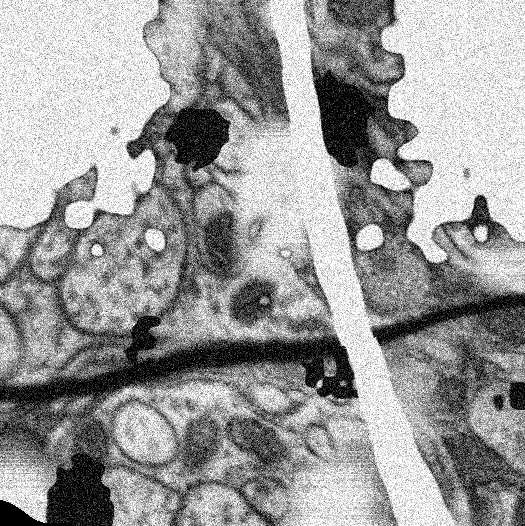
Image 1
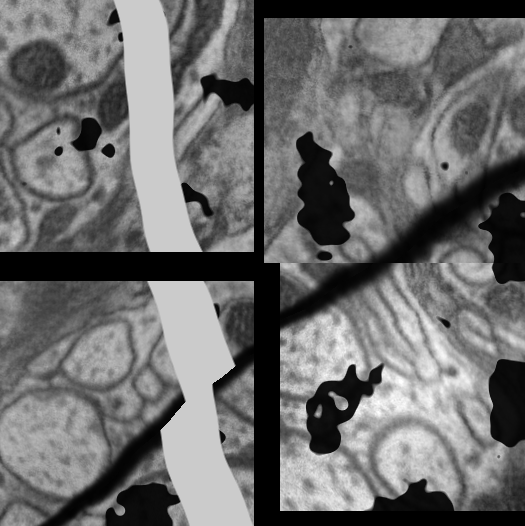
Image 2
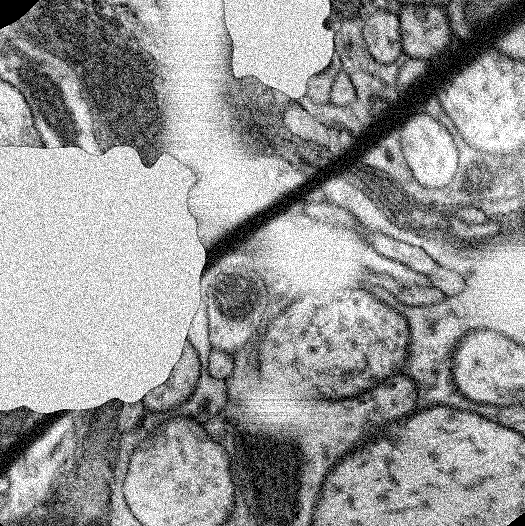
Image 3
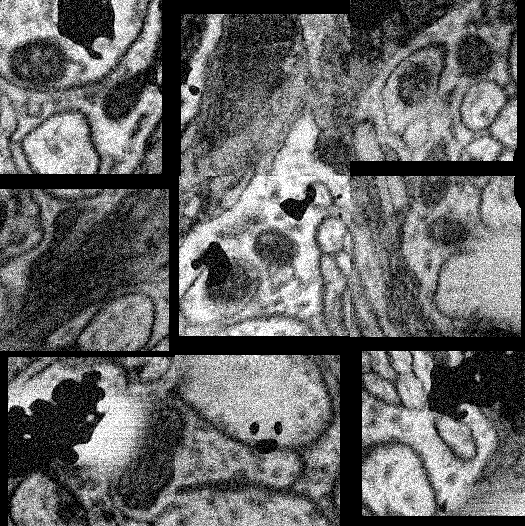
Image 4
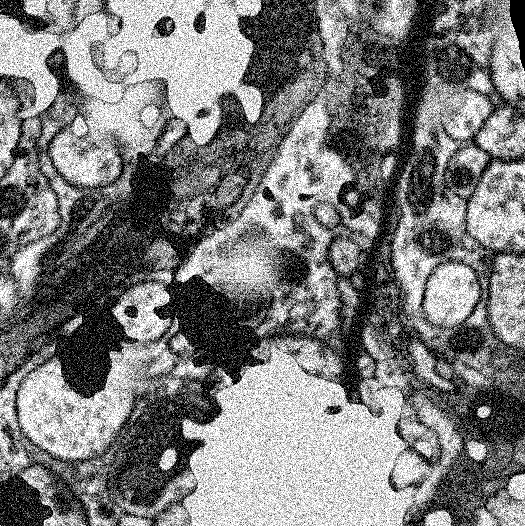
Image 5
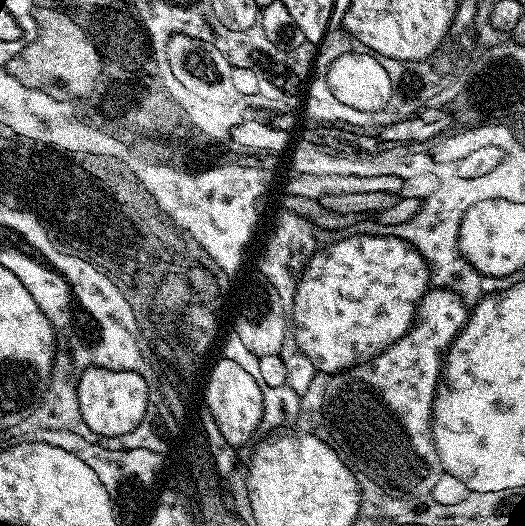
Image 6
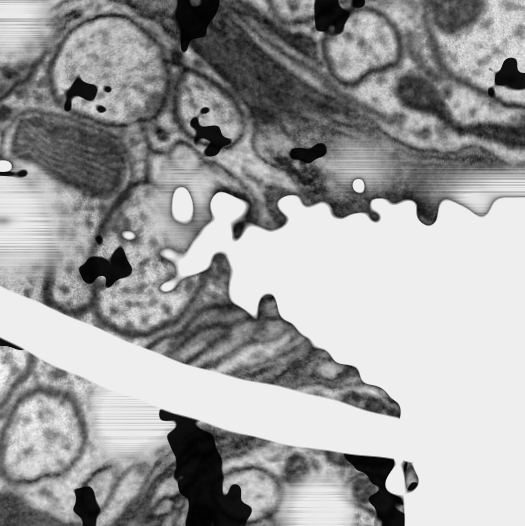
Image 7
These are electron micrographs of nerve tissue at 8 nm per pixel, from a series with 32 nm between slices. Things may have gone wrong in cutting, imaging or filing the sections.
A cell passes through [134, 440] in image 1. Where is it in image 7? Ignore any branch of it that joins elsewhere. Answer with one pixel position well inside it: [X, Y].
[249, 496]

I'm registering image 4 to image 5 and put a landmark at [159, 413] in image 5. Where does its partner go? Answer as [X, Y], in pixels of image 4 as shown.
[153, 416]

